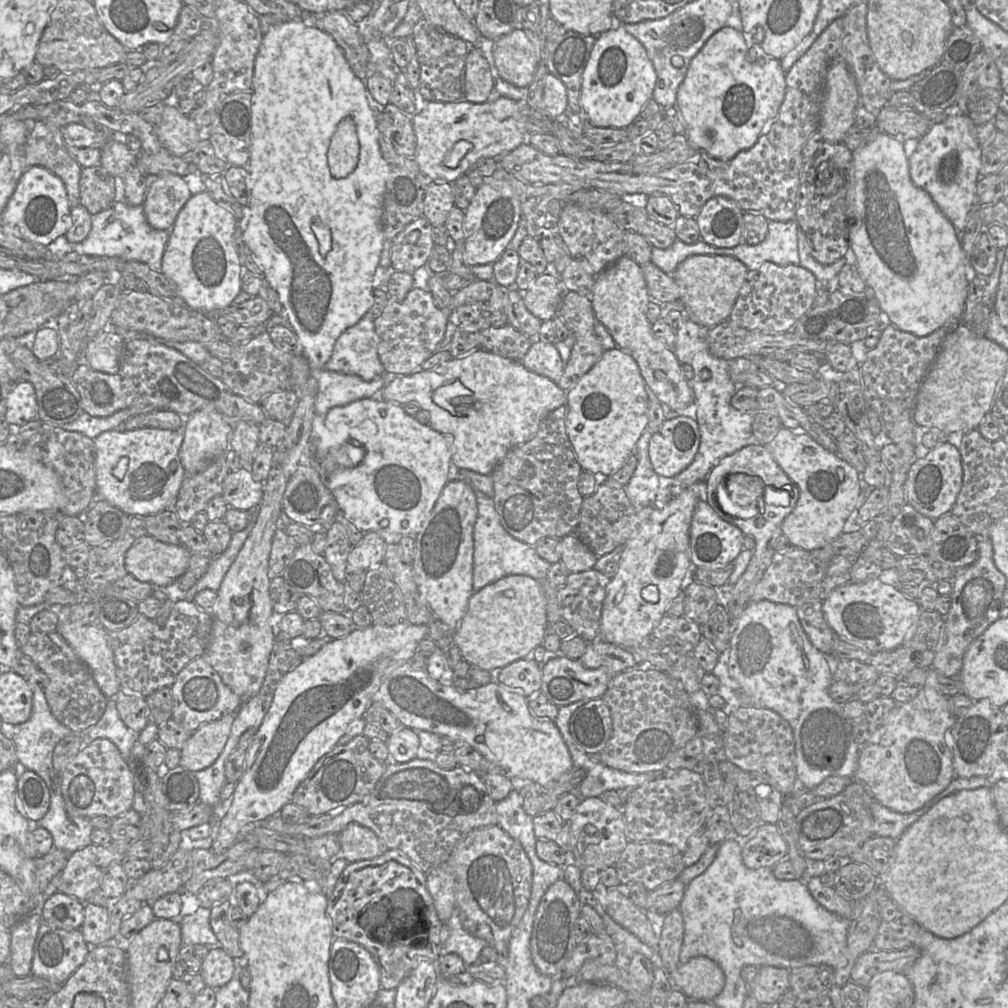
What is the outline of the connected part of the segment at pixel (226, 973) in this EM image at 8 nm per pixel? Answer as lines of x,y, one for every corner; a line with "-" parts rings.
214,947
202,960
200,974
207,987
217,989
231,980
234,968
234,959
221,947

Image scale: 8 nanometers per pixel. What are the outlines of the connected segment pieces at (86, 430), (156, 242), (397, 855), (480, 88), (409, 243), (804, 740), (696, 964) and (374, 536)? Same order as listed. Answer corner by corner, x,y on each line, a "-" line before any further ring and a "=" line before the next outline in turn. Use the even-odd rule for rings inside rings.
129,407
102,417
92,416
83,411
77,419
60,427
67,431
81,432
93,440
104,431
116,429
121,422
135,414
136,411
=
124,199
115,201
108,209
92,215
91,230
80,243
66,243
65,236
58,238
48,248
56,252
73,251
90,256
118,257
147,264
151,269
162,271
162,257
170,237
168,230
153,229
147,222
143,205
132,206
=
388,849
382,855
348,863
339,876
332,895
327,898
326,912
331,920
334,938
355,942
370,952
380,972
381,988
396,989
421,962
436,961
445,943
445,925
437,915
433,899
426,888
426,873
402,852
-
371,937
387,937
389,943
375,943
=
469,45
464,72
464,99
475,104
485,103
494,87
487,60
480,50
=
422,215
392,239
391,262
396,271
412,274
427,263
435,245
432,229
432,224
=
768,600
749,602
746,605
739,620
737,621
730,640
728,672
729,676
739,684
739,697
741,706
757,706
773,710
789,723
795,742
795,763
798,785
806,790
814,789
830,776
846,777
854,780
857,770
860,749
856,745
852,736
852,720
848,720
844,716
843,704
833,701
828,693
828,688
833,682
832,659
834,658
830,658
829,656
821,653
811,643
801,626
795,607
789,606
787,604
770,602
=
705,956
680,964
669,973
669,977
674,987
680,989
688,1000
712,1001
725,985
720,966
=
367,532
351,548
347,558
346,574
367,571
383,564
387,543
376,532

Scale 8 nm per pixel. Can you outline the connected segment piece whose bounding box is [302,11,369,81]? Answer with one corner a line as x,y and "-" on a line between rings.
337,11
324,13
308,13
302,21
307,21
315,27
330,34
343,50
345,58
354,74
365,81
368,76
369,52
361,29
345,14

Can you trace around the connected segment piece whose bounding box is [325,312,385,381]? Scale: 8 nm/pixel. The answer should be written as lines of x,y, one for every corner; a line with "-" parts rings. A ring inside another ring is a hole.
367,312
355,325
347,328
339,336
325,369
359,376
365,381
372,381
385,372
378,355
379,337
375,331
374,319
374,315

